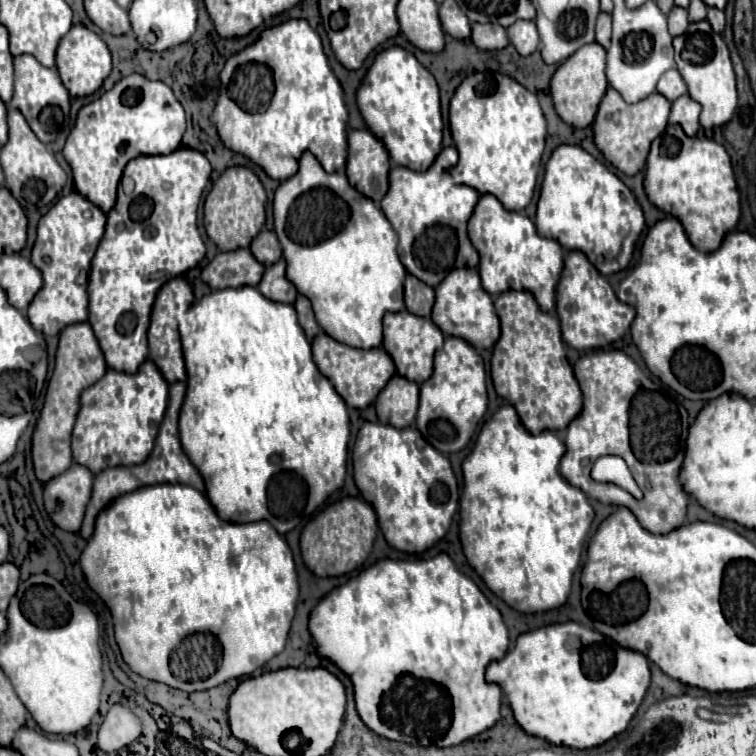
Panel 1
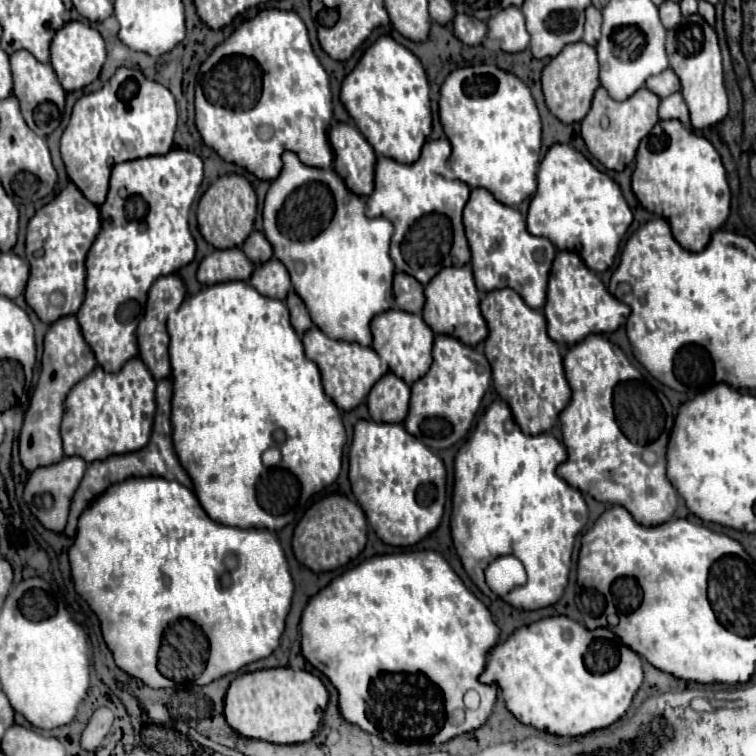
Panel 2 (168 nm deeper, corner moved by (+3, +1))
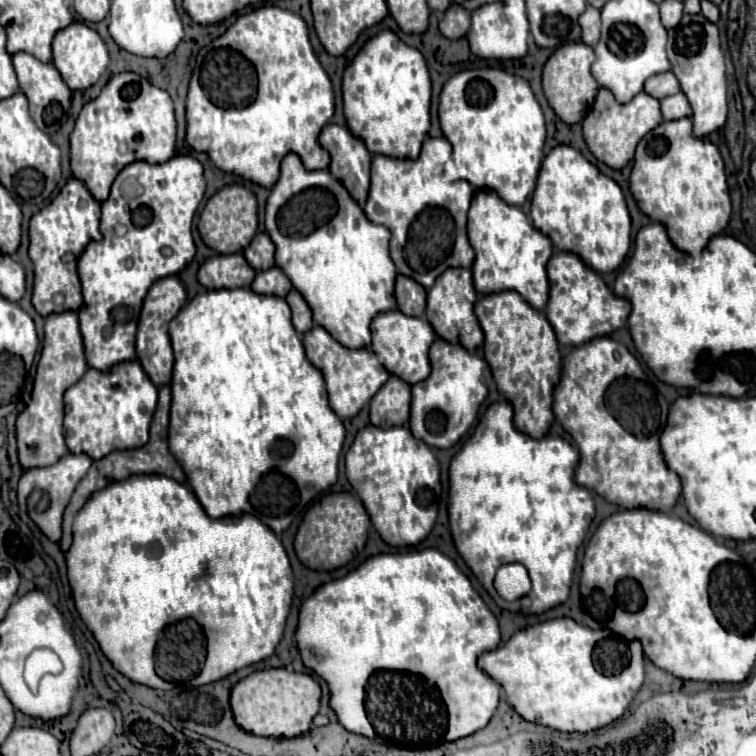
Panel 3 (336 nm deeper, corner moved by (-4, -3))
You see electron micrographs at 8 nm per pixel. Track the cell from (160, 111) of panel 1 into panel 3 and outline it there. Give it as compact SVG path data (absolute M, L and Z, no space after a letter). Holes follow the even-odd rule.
M119 73L103 87L97 99L81 109L75 121L71 133L71 171L103 203L123 167L133 161L165 163L175 151L175 115L169 93L153 87L137 73Z

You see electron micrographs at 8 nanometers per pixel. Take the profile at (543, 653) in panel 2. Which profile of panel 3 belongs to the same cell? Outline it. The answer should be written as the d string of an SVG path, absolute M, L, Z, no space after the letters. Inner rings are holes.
M569 617L521 629L505 645L479 657L479 667L503 687L507 701L525 721L565 733L589 733L617 721L643 683L643 665L643 649L639 641L627 641L611 631L593 631Z

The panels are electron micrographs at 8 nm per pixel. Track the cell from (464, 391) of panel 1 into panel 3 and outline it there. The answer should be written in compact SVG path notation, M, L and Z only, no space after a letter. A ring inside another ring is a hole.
M445 339L433 341L429 359L431 375L425 381L413 385L409 429L429 447L449 449L469 431L469 427L477 419L477 411L489 393L493 375L485 359L467 353L463 347L445 343Z

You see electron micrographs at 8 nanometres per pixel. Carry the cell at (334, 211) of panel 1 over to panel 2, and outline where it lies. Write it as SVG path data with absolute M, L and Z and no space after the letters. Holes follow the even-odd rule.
M284 151L282 153L282 171L270 183L270 189L264 199L262 221L264 221L264 235L274 247L274 257L284 263L292 277L292 285L298 297L306 303L312 321L330 337L342 339L348 343L370 345L370 319L376 313L388 311L394 307L392 295L392 277L394 277L394 263L388 255L390 237L394 227L388 219L366 217L364 199L348 191L342 179L336 175L334 169L318 169L300 163L296 153Z

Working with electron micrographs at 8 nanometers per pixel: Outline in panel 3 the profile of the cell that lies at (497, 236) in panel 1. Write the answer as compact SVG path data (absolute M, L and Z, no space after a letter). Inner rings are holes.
M481 189L471 201L467 233L469 243L475 249L475 263L471 271L479 295L513 289L523 295L531 307L545 309L549 301L547 263L553 255L553 243L527 221L519 207L507 205L495 191Z

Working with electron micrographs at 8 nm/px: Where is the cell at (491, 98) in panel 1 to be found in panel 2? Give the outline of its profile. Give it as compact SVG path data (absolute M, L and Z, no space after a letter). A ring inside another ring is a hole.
M489 64L456 69L440 87L438 113L444 133L452 145L450 165L460 181L468 187L486 187L500 203L506 205L520 205L536 191L542 123L530 89L518 77Z

